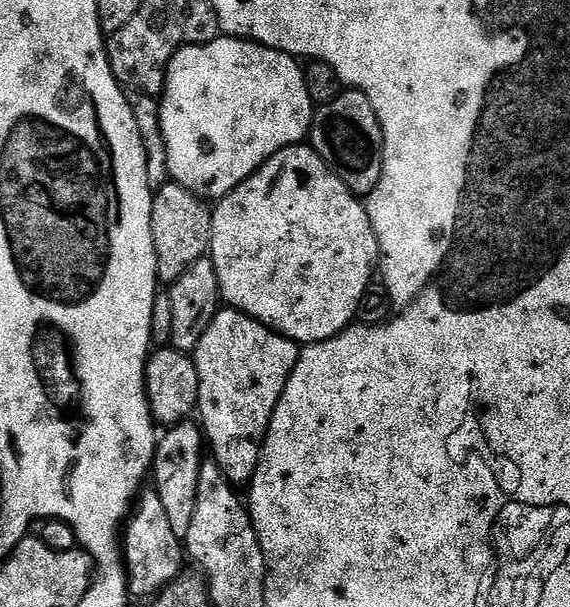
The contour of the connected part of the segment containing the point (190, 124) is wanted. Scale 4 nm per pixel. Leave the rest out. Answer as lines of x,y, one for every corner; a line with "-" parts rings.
218,35
209,44
186,44
173,53
171,62
165,70
165,90
159,97
161,103
161,140
165,143
165,164
169,167
168,179
174,184
191,190
196,196
209,202
216,202
231,190
235,190
251,174
255,174
279,150
290,148
293,144
302,143
309,135
309,127
313,125
315,105
307,90
305,73
302,65
294,57
278,48
268,48
256,44
253,40
238,40
236,36

